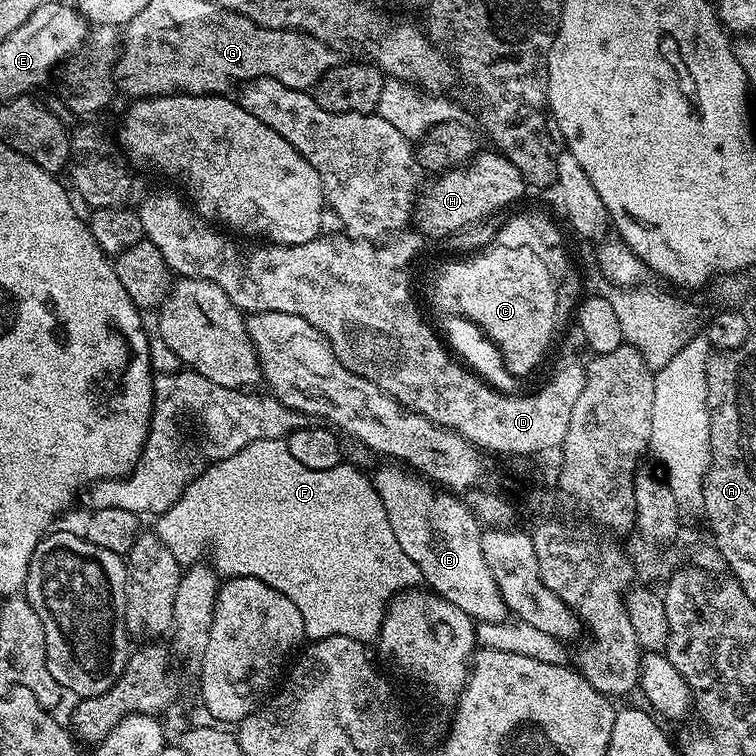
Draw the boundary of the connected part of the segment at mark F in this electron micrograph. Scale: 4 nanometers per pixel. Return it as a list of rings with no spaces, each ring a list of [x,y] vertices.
[[[283,439],[254,441],[253,444],[238,450],[238,454],[230,454],[230,458],[218,460],[207,465],[208,469],[201,471],[199,475],[189,484],[188,489],[170,506],[170,510],[159,513],[155,517],[156,528],[154,535],[165,544],[174,554],[174,558],[182,566],[191,566],[201,559],[200,551],[205,548],[212,555],[211,567],[215,568],[221,577],[231,578],[233,576],[253,576],[266,586],[286,594],[294,606],[298,606],[298,614],[302,614],[304,623],[304,635],[309,641],[330,638],[331,636],[345,636],[354,638],[361,642],[368,642],[368,639],[375,637],[380,631],[380,624],[384,620],[384,610],[389,600],[401,590],[408,590],[413,587],[415,580],[421,579],[420,570],[406,556],[394,533],[390,528],[390,520],[387,518],[386,507],[382,498],[376,492],[373,481],[368,476],[364,477],[356,468],[351,468],[348,462],[341,462],[330,470],[306,470],[298,458],[290,454],[287,443]]]

